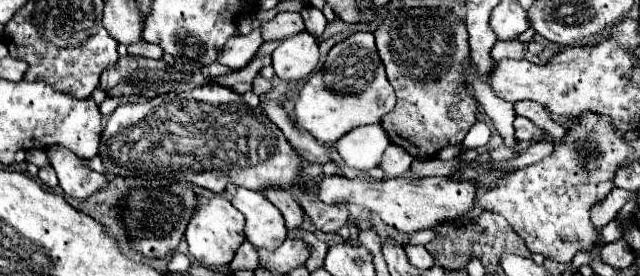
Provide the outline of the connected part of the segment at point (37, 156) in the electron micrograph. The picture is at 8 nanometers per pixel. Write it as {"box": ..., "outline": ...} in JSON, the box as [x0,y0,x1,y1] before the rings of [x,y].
{"box":[26,150,48,168],"outline":[[[28,150],[26,152],[26,162],[38,166],[38,168],[44,168],[48,166],[48,158],[46,158],[46,152],[44,150]]]}

